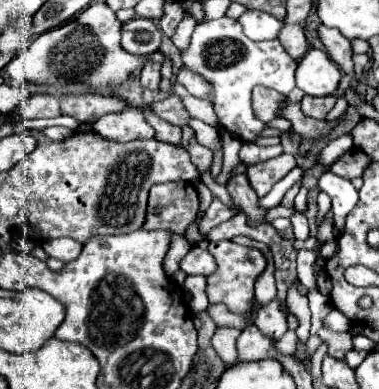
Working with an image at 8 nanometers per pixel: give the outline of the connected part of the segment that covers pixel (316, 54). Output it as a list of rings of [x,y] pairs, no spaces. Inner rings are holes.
[[[311,49],[297,67],[297,87],[307,95],[335,95],[341,81],[341,69],[321,49]]]

